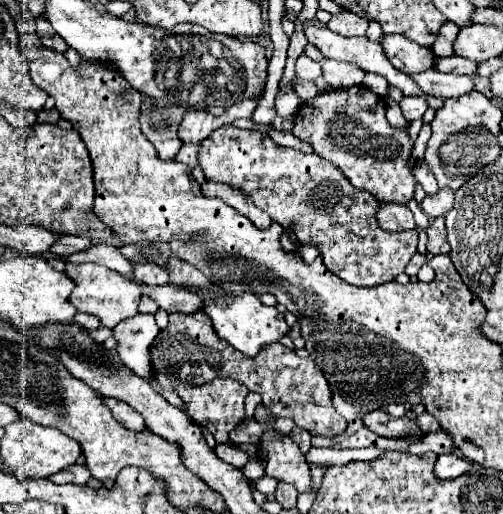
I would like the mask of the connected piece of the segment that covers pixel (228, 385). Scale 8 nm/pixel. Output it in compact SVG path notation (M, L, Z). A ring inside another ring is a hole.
M214 379L204 385L188 385L188 383L178 383L174 385L176 395L184 401L182 411L198 425L206 427L218 443L228 443L230 441L230 431L246 417L244 415L244 397L248 395L248 389L234 379Z

